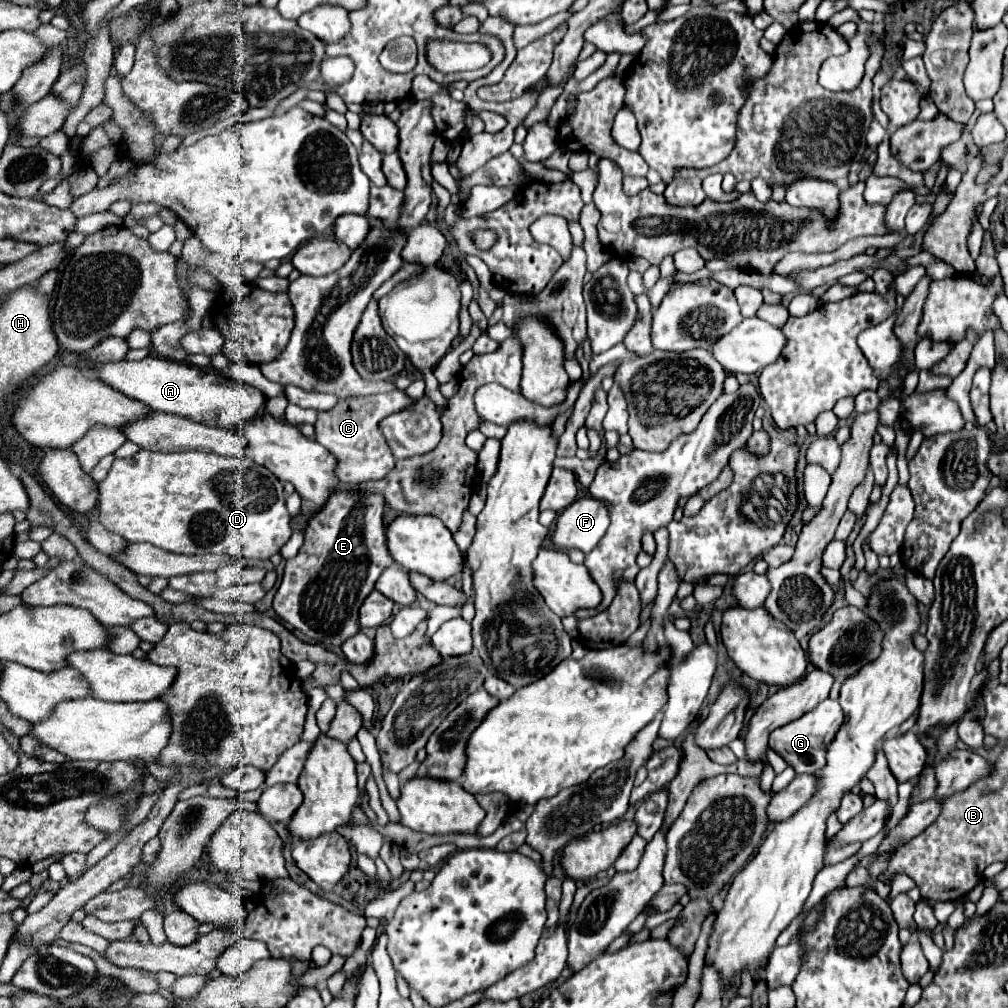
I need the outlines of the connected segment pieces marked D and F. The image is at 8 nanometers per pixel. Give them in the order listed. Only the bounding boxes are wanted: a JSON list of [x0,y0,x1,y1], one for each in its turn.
[[98,450,292,560],[550,496,608,554]]

